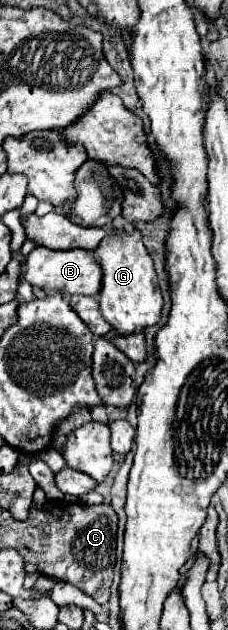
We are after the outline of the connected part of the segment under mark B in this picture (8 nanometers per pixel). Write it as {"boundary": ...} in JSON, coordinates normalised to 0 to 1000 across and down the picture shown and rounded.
{"boundary":[[[158,392],[123,408],[114,408],[114,430],[105,443],[167,459],[193,459],[202,465],[263,462],[272,468],[421,468],[439,462],[447,449],[447,430],[421,411],[404,408],[395,398],[368,395],[316,395],[316,398],[228,398],[193,392]]]}

